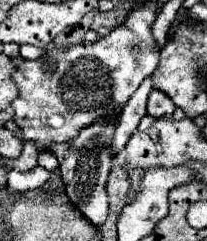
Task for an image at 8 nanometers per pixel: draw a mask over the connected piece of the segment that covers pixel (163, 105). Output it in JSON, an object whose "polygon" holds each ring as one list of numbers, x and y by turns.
{"polygon":[[154,89,148,97,148,115,152,117,164,117,164,115,172,115,176,109,174,101,170,101,170,97,166,97,164,93,160,93,158,89]]}

